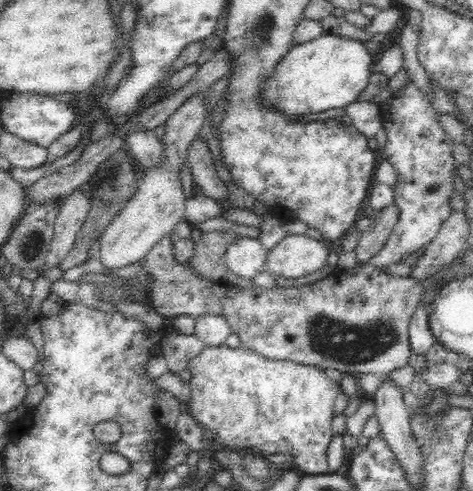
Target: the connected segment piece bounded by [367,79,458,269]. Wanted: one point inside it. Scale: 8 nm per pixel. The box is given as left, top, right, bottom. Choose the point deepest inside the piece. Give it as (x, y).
(418, 148)

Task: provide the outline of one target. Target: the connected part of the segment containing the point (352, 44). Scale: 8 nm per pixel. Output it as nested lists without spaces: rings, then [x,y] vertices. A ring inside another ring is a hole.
[[[324,32],[312,40],[293,46],[278,62],[274,74],[264,82],[264,107],[278,109],[286,115],[302,116],[309,112],[324,112],[344,108],[358,100],[366,90],[375,56],[360,39]]]

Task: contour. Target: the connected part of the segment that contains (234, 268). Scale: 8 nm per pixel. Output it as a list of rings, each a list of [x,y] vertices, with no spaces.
[[[238,237],[228,245],[223,256],[225,266],[238,276],[247,279],[264,271],[267,253],[256,238]]]

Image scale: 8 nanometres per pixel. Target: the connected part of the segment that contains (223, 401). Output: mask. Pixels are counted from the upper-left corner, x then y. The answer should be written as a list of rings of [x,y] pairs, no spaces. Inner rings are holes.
[[[226,344],[206,346],[188,362],[187,368],[192,375],[187,382],[192,389],[192,402],[188,412],[211,434],[212,441],[219,442],[226,450],[239,452],[241,449],[250,449],[264,457],[291,454],[294,459],[292,468],[301,469],[308,475],[329,473],[326,451],[334,436],[330,424],[334,418],[335,400],[341,388],[324,370],[290,360],[266,359],[242,345],[239,348],[229,348]]]

